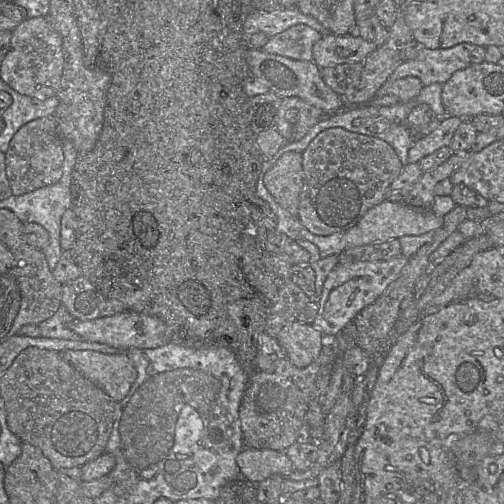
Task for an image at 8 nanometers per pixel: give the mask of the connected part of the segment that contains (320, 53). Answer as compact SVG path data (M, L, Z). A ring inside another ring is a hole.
M350 34L323 36L313 47L313 61L326 68L344 63L363 62L364 59L378 47L361 37Z

